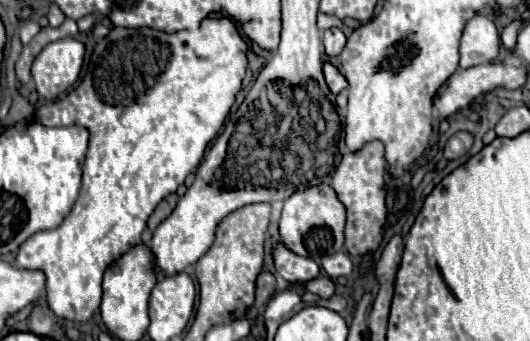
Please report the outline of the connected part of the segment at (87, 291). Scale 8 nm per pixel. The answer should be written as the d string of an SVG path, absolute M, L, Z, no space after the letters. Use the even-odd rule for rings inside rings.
M206 17L200 27L196 31L180 31L180 33L160 33L158 29L124 29L124 27L112 27L110 33L100 39L94 45L94 51L90 55L90 63L86 67L86 75L82 77L80 85L74 87L64 99L54 101L54 103L46 103L36 111L36 119L40 123L44 123L46 127L58 127L58 125L84 125L90 129L90 143L88 143L88 153L86 153L86 161L84 161L84 171L82 171L82 189L78 195L76 205L72 207L70 215L64 219L64 223L56 229L46 229L40 233L34 233L18 251L18 259L16 265L22 269L40 269L46 273L46 297L48 297L48 305L50 309L64 319L70 321L88 321L94 311L100 307L100 299L102 299L102 275L106 271L106 267L118 259L122 253L130 251L134 245L142 243L140 235L146 229L146 221L150 217L150 213L154 211L154 207L170 193L174 193L186 179L188 173L192 173L198 163L204 157L204 151L208 147L208 143L216 137L216 133L220 131L220 127L224 125L226 115L230 113L236 95L242 87L242 79L246 73L246 65L248 65L248 43L242 39L236 23L230 17Z

